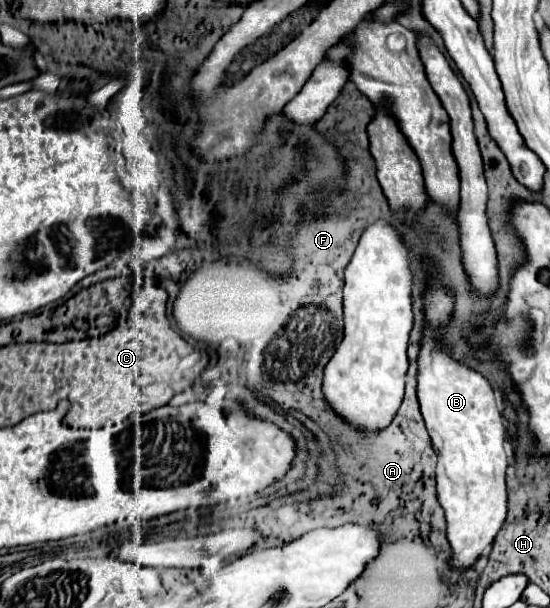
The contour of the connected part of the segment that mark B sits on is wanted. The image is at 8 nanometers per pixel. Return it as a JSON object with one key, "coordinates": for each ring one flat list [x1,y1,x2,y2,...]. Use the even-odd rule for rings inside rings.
{"coordinates":[[426,331,418,359,418,401,438,455,438,501,446,513,446,537,452,549,450,569,466,571,494,545,506,521,504,419,492,385,440,349,434,331]]}

